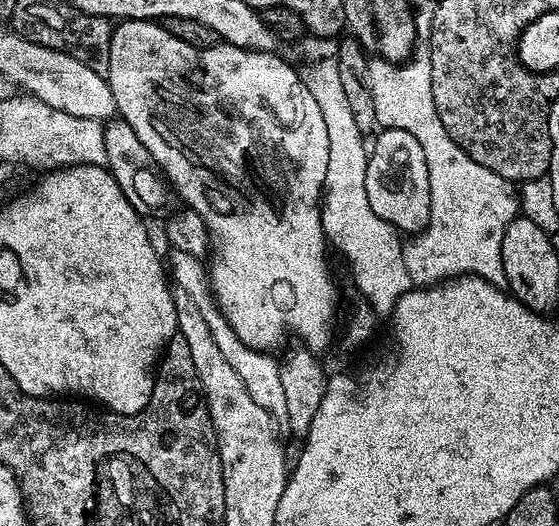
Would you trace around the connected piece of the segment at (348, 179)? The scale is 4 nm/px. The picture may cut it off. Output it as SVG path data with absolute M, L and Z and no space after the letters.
M306 37L301 40L300 48L310 59L322 59L308 74L310 92L316 97L320 111L324 113L324 123L328 125L328 173L326 186L322 188L320 206L322 208L322 232L327 240L346 258L350 271L354 274L354 283L358 286L361 298L369 303L375 316L393 316L396 301L404 297L406 291L411 290L412 284L408 277L408 268L404 266L403 236L389 223L376 213L372 213L372 205L368 205L368 189L366 188L366 161L368 158L368 143L360 129L356 127L356 120L352 115L352 108L348 97L345 96L344 85L334 58L338 54L338 43L330 37Z

